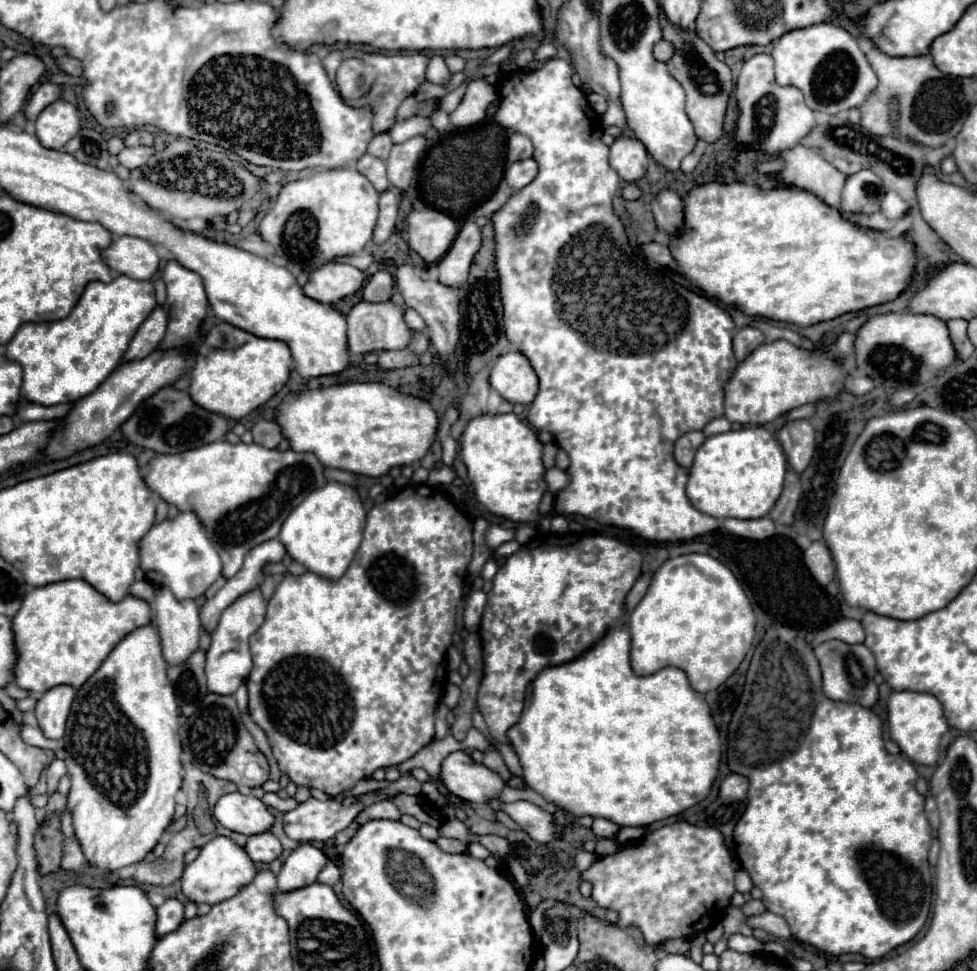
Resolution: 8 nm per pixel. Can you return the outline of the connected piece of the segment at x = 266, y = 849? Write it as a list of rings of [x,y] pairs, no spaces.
[[[265,831],[259,835],[251,835],[247,839],[245,851],[255,863],[271,863],[273,859],[277,859],[283,853],[283,847],[271,831]]]

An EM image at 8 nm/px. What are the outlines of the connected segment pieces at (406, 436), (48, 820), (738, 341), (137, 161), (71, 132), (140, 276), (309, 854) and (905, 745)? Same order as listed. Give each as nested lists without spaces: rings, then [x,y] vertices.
[[[349,383],[307,391],[301,395],[287,395],[277,407],[277,421],[293,451],[311,451],[325,467],[345,469],[367,477],[381,477],[387,475],[391,467],[419,463],[431,451],[439,427],[437,411],[433,411],[433,407],[425,403],[425,399],[397,393],[383,383]]]
[[[59,793],[49,795],[45,807],[45,821],[39,825],[35,833],[35,853],[39,863],[39,873],[47,875],[55,871],[61,863],[61,827],[59,819],[65,809],[65,797]]]
[[[755,327],[739,329],[733,337],[735,359],[741,363],[741,359],[745,359],[745,355],[749,355],[749,351],[755,351],[761,343],[765,343],[765,337],[759,329],[755,329]]]
[[[139,145],[139,147],[125,147],[119,155],[117,155],[117,159],[119,159],[119,163],[123,165],[123,167],[127,167],[127,169],[137,169],[137,167],[141,167],[149,157],[151,157],[151,153],[155,153],[157,149],[155,147],[143,147],[143,145]]]
[[[57,99],[49,107],[45,107],[35,121],[37,139],[47,149],[63,149],[63,145],[73,139],[79,129],[81,117],[77,107],[63,99]]]
[[[115,237],[101,257],[111,271],[137,281],[151,279],[159,269],[157,249],[141,237]]]
[[[303,843],[283,863],[277,875],[277,885],[281,891],[295,891],[317,881],[321,869],[329,863],[329,857],[315,845]]]
[[[893,691],[887,701],[889,711],[889,729],[891,739],[901,747],[901,753],[907,755],[915,763],[933,765],[939,759],[939,741],[943,733],[949,729],[947,719],[943,715],[941,701],[935,695],[919,693],[919,691]]]

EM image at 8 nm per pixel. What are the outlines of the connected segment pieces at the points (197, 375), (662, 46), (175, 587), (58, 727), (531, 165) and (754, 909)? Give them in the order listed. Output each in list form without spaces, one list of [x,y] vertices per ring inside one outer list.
[[[217,323],[203,333],[203,339],[197,347],[197,357],[189,371],[189,377],[191,377],[189,397],[199,407],[205,407],[207,411],[213,411],[217,415],[239,421],[241,417],[249,415],[259,405],[267,403],[275,393],[279,393],[283,389],[283,385],[289,381],[289,373],[291,373],[291,353],[283,341],[261,339],[261,337],[255,337],[229,323]]]
[[[659,41],[657,45],[655,45],[655,57],[659,59],[659,61],[671,61],[671,57],[675,55],[675,47],[673,47],[673,43],[665,43],[665,41]]]
[[[193,511],[177,513],[173,519],[153,525],[139,541],[139,557],[147,581],[153,585],[167,585],[177,599],[195,599],[203,595],[221,575],[219,553],[205,535],[201,521],[193,515]]]
[[[57,685],[45,691],[35,707],[35,717],[45,737],[61,739],[65,735],[65,723],[75,699],[75,689],[71,685]]]
[[[535,159],[517,161],[507,167],[505,181],[509,183],[511,189],[523,189],[525,185],[529,185],[537,177],[537,171],[539,171],[539,167],[537,167]]]
[[[749,899],[749,901],[741,907],[741,911],[743,911],[745,915],[761,915],[761,913],[765,913],[765,905],[763,905],[763,901]]]

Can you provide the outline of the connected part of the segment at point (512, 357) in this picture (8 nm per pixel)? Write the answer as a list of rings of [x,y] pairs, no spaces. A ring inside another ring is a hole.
[[[509,351],[501,355],[491,369],[491,387],[501,393],[509,403],[531,403],[537,395],[537,373],[533,371],[529,359],[521,351]]]

